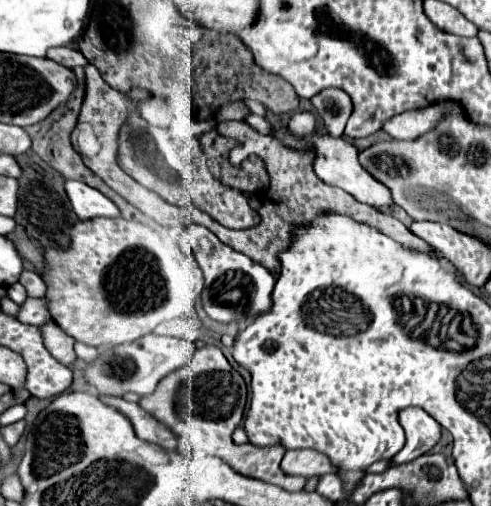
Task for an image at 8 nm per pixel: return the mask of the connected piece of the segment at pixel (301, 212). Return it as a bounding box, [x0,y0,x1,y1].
[186,121,430,273]

